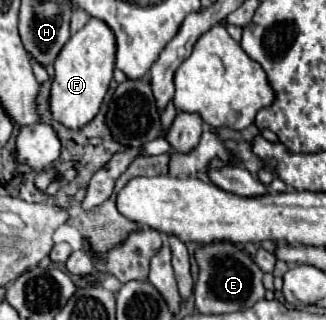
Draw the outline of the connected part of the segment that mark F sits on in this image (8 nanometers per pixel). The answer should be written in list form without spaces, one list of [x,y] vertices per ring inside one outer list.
[[[89,18],[89,22],[71,36],[55,60],[55,80],[51,88],[51,112],[55,120],[71,130],[79,130],[93,120],[107,94],[113,70],[115,34],[111,34],[111,28],[103,20]]]

